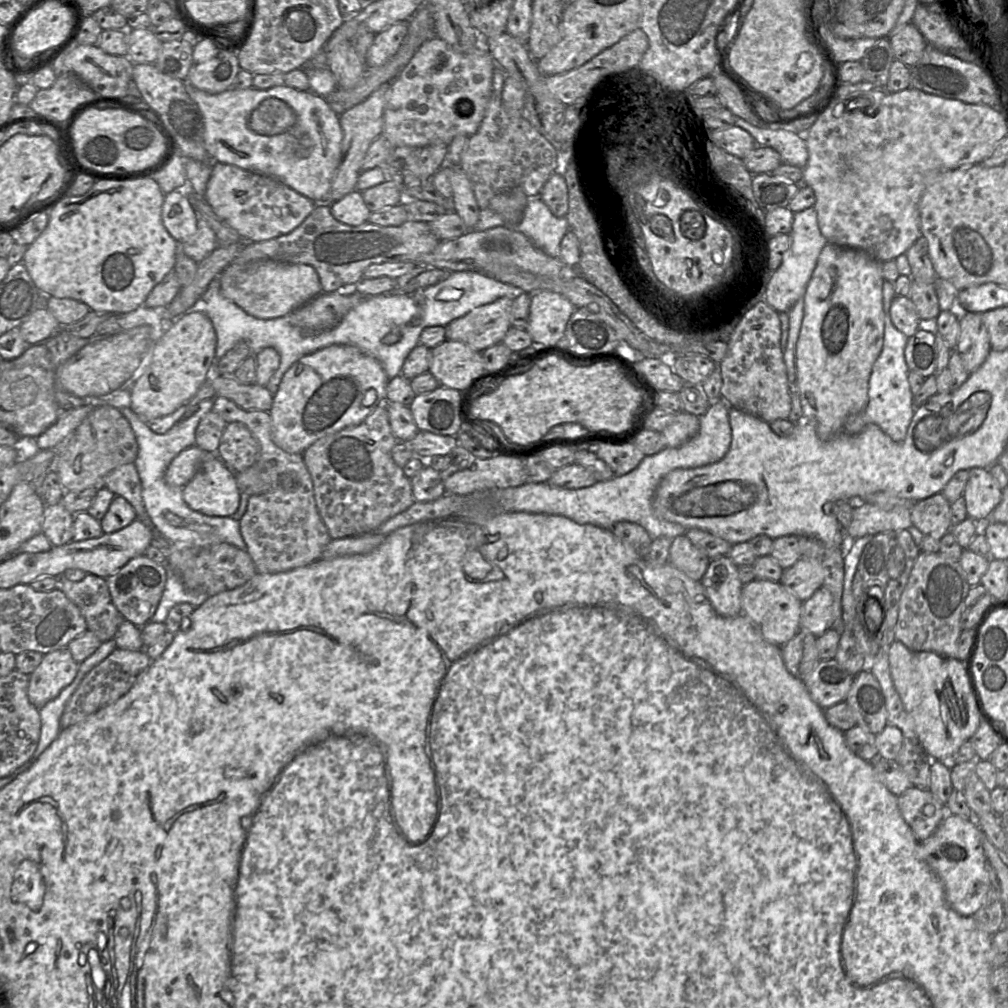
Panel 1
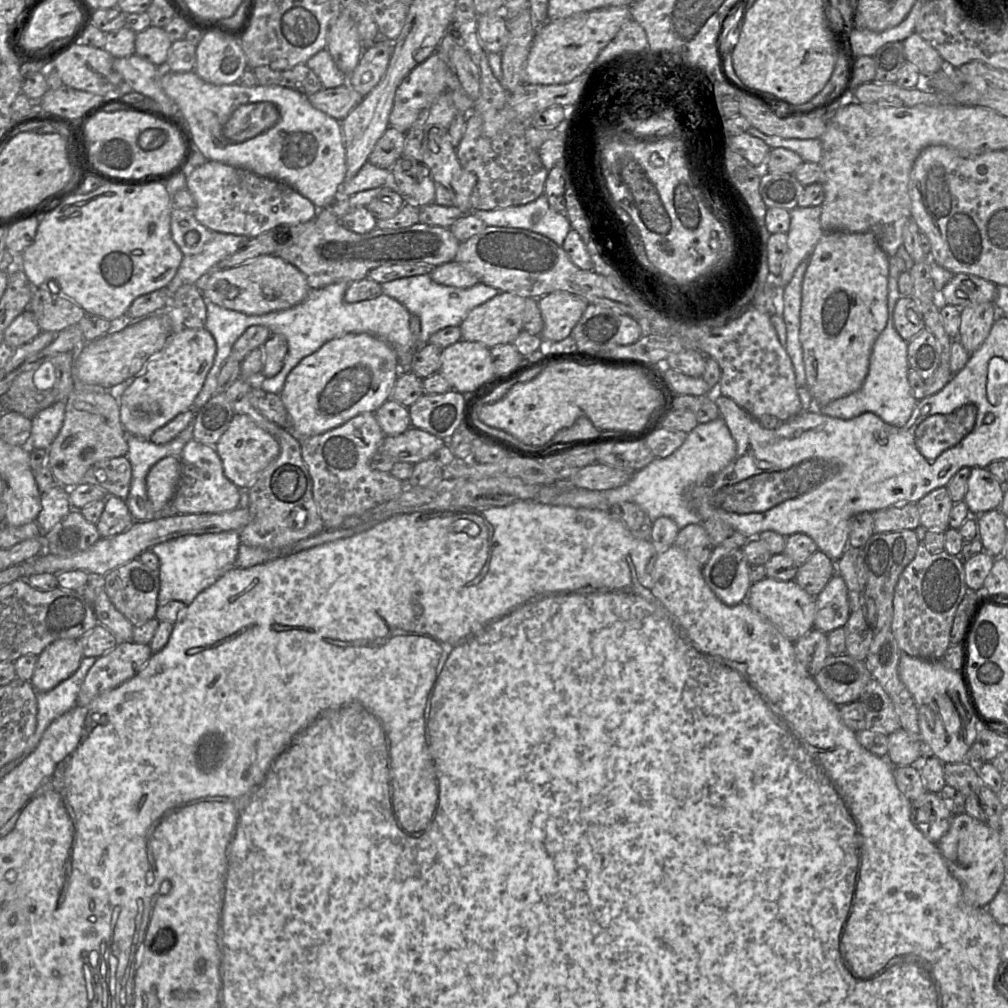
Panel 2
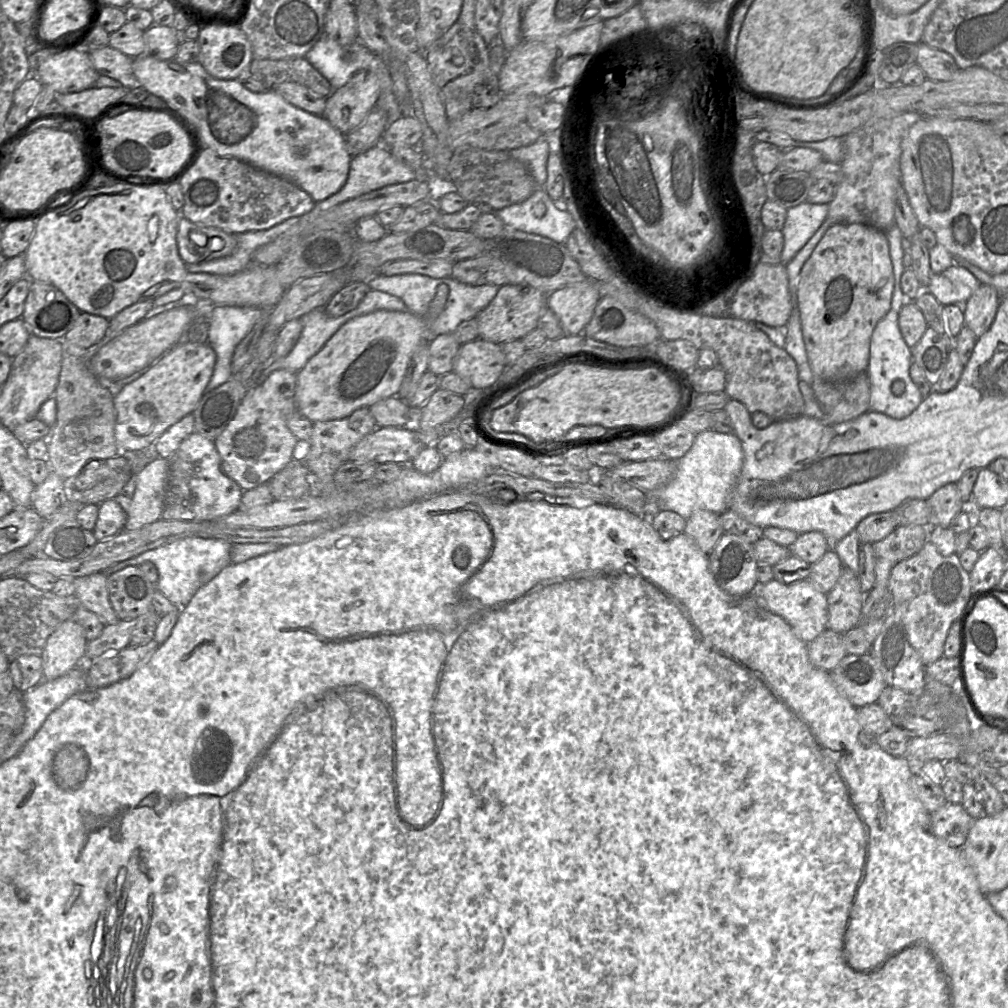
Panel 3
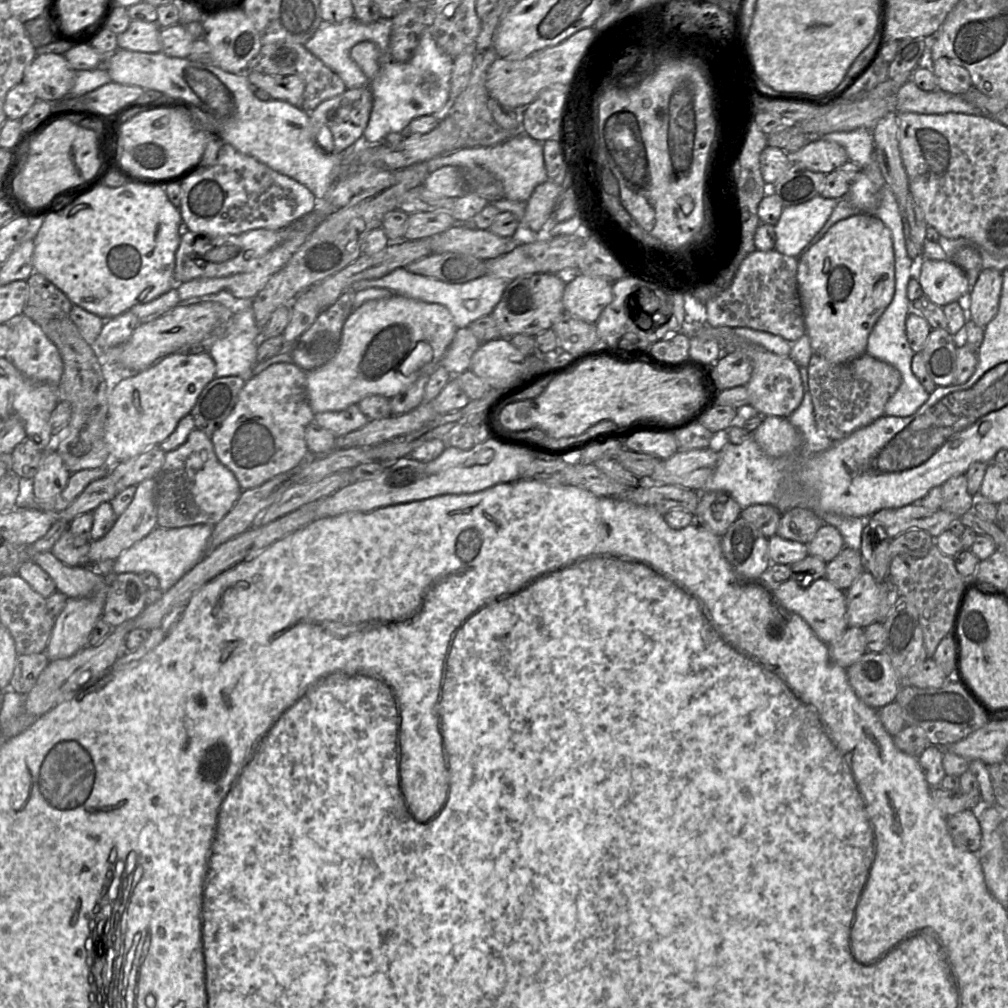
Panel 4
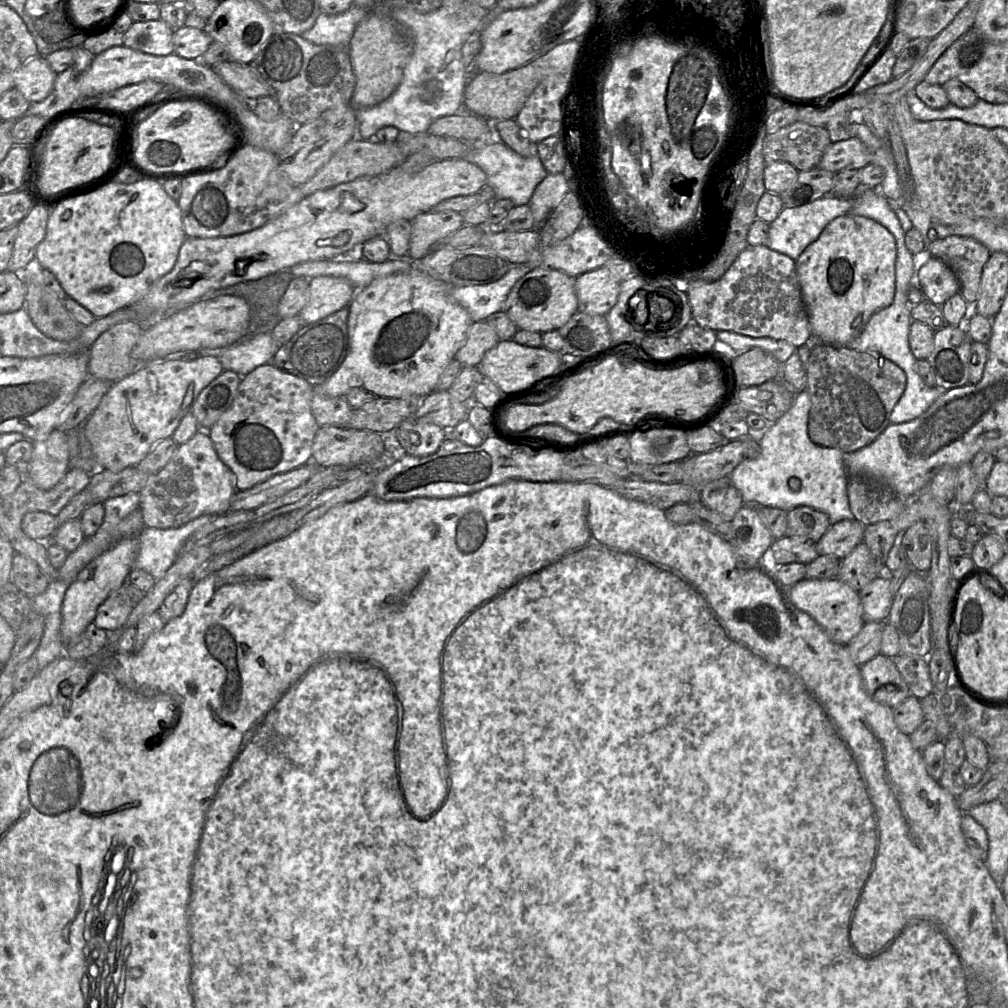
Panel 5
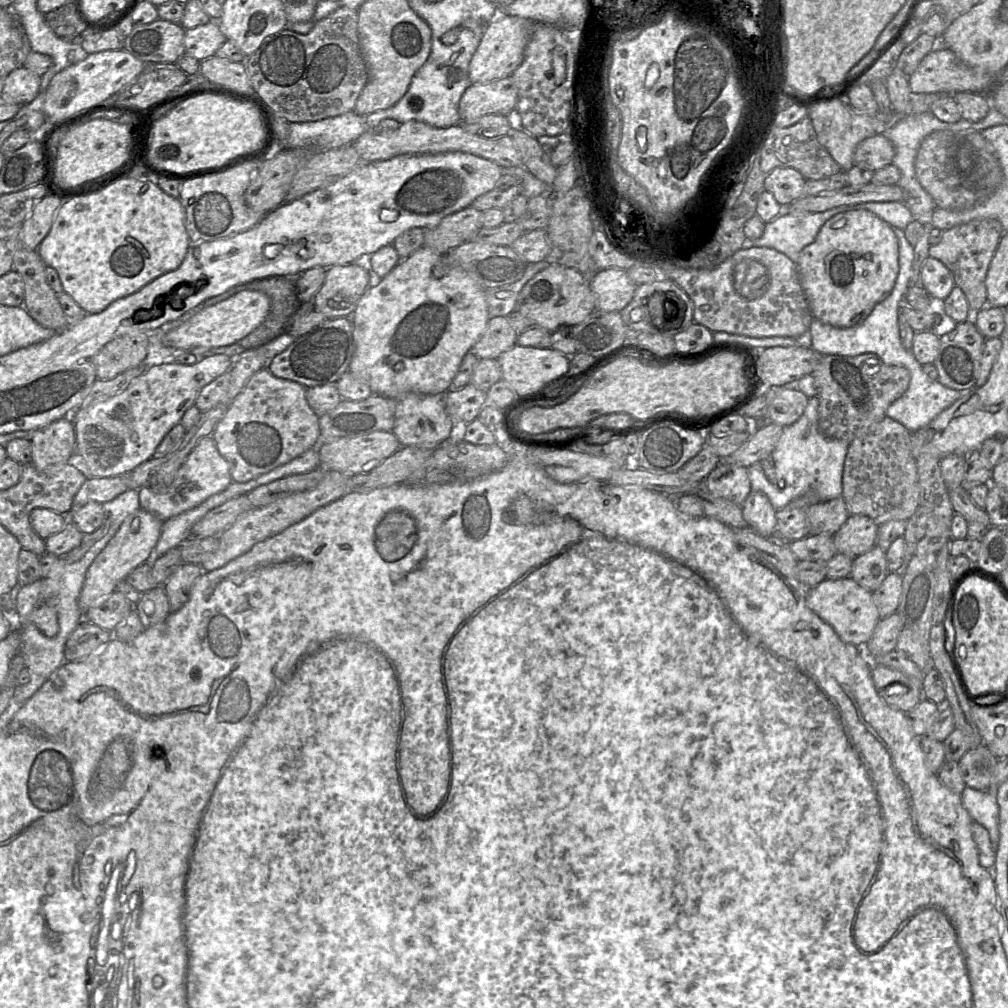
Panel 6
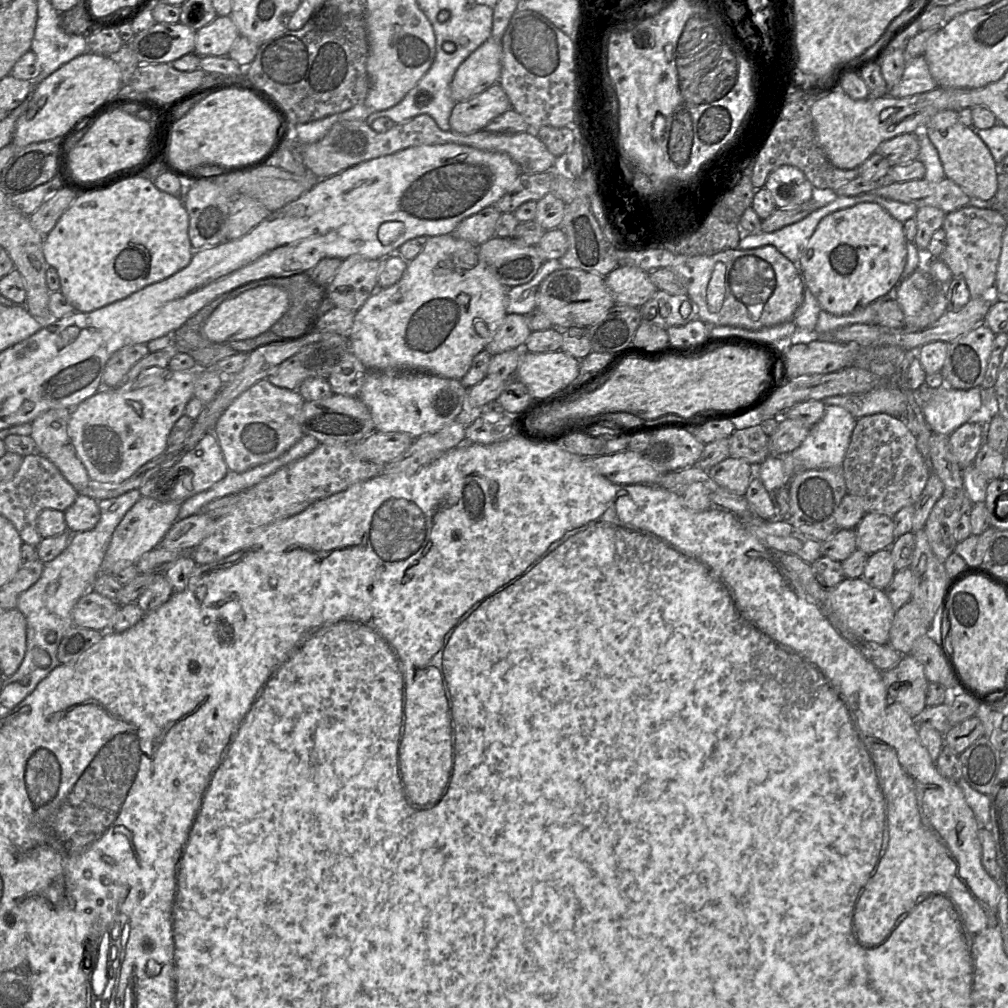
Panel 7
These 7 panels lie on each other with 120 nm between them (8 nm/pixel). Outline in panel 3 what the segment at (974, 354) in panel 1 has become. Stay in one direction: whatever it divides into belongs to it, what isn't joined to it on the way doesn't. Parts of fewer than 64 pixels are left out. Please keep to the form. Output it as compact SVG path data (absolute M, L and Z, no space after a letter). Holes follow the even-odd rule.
M981 284L966 302L964 323L979 338L991 326L996 316L1001 296L991 285Z

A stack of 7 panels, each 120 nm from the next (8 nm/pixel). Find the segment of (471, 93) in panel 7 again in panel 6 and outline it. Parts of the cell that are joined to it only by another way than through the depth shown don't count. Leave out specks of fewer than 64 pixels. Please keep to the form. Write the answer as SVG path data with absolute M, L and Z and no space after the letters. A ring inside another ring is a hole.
M498 15L489 22L469 64L471 84L488 83L510 76L523 61L530 22L537 21L518 16Z

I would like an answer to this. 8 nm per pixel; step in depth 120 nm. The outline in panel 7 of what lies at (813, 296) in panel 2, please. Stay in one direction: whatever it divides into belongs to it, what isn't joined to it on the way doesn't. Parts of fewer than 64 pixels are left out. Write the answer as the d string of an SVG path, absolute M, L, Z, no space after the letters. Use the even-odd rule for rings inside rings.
M858 203L819 222L798 268L821 310L845 315L884 298L901 282L907 261L906 241L903 223L877 203Z

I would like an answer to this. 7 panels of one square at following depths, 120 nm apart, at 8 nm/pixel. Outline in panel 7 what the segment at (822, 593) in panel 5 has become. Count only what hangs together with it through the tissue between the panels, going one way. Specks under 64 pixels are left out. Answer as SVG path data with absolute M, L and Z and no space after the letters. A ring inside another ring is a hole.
M862 577L845 578L836 586L826 589L824 602L819 607L835 629L837 626L845 626L869 642L888 644L896 609L884 590L871 586Z

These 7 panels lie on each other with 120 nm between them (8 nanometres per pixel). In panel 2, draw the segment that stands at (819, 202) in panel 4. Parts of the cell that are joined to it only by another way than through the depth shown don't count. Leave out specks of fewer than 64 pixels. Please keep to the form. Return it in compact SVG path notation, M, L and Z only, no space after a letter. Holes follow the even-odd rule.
M796 207L790 211L790 227L787 232L788 250L782 260L782 270L774 281L777 288L784 288L792 279L798 265L810 256L824 235L820 216L822 207Z

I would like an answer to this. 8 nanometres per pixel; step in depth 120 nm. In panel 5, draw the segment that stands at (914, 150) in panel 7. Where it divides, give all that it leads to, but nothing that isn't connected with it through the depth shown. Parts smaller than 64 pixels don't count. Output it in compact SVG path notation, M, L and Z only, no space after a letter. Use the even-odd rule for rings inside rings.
M858 138L832 142L825 150L819 166L838 173L842 170L862 169L872 163L872 154Z

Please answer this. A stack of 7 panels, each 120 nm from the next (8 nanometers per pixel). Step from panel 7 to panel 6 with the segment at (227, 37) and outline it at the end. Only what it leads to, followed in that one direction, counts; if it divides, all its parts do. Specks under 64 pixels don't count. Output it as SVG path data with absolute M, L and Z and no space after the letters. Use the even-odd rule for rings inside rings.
M210 21L192 29L185 29L185 52L199 61L215 55L218 48L227 40L218 21Z

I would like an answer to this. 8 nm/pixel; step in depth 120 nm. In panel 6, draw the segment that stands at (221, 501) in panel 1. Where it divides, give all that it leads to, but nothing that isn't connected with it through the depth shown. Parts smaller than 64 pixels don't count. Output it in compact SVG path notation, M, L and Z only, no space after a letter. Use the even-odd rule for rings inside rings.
M206 436L200 439L189 453L167 488L161 488L161 477L153 477L147 487L138 490L140 507L161 521L166 521L197 507L210 496L222 492L232 481L229 464L219 453L212 436Z

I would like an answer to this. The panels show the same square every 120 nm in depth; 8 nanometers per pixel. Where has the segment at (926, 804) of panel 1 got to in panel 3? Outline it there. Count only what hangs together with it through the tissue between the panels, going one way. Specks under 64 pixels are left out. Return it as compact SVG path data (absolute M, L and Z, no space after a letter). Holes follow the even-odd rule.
M946 802L930 813L929 831L948 845L961 849L973 820L962 804Z

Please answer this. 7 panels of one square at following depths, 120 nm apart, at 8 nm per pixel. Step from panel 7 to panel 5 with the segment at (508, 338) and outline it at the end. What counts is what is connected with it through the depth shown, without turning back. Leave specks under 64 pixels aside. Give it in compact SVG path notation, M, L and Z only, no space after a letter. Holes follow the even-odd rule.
M485 321L473 322L464 345L455 355L463 367L478 367L483 356L500 341L495 330Z

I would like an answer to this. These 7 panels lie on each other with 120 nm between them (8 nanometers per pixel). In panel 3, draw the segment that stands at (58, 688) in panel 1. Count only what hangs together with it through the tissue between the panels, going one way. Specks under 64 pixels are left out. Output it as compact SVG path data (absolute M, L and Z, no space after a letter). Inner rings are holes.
M67 620L49 636L42 654L44 680L62 677L85 657L87 639L83 627Z

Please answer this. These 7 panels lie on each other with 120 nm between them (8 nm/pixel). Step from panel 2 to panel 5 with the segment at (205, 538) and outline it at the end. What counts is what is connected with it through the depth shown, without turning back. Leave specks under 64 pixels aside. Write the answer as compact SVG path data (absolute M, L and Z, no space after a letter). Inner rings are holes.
M204 514L177 528L145 527L139 534L139 548L133 569L148 572L156 581L161 579L182 554L189 537L214 517Z

